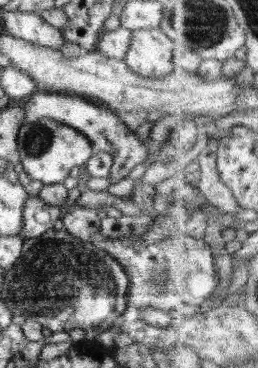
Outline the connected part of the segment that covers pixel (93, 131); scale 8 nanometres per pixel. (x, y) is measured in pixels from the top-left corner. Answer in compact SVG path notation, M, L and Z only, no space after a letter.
M35 92L24 103L24 123L36 122L40 118L50 118L54 122L72 126L90 140L94 150L111 154L113 166L109 176L118 181L125 178L132 168L136 168L138 164L148 162L150 157L146 142L141 142L134 131L128 130L128 126L122 120L120 113L114 112L98 102L82 98L80 95Z

